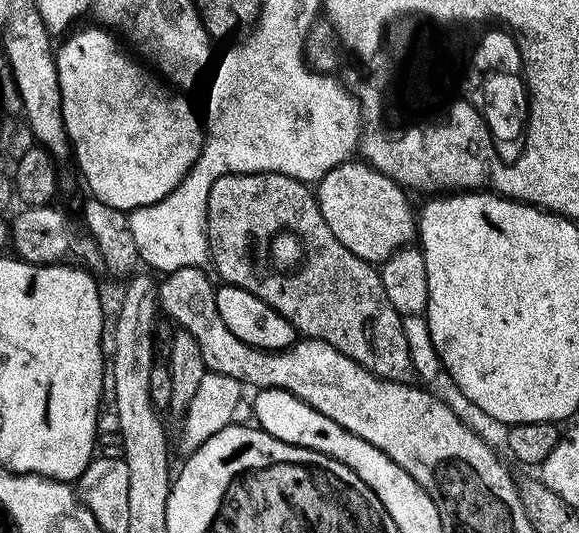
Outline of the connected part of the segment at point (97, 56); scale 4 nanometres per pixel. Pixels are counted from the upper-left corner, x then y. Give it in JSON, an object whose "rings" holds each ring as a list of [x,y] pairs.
{"rings":[[[91,24],[88,30],[77,30],[62,39],[63,47],[58,47],[55,67],[59,73],[67,138],[71,143],[73,159],[79,164],[79,170],[91,189],[90,197],[110,208],[126,212],[157,204],[169,192],[173,192],[177,184],[181,184],[201,152],[205,126],[200,111],[198,114],[191,107],[187,99],[190,97],[168,88],[158,77],[150,78],[112,31],[95,24]]]}

